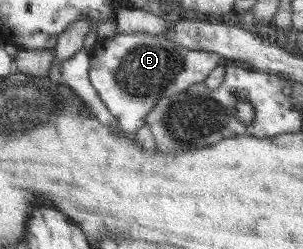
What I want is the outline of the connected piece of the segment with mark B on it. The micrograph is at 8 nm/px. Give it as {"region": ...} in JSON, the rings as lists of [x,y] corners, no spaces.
{"region":[[[146,31],[117,33],[113,38],[101,39],[88,55],[92,87],[119,122],[120,129],[133,136],[164,97],[179,95],[193,84],[203,83],[215,67],[226,63],[220,54],[193,53],[186,47],[174,45],[163,33]]]}

